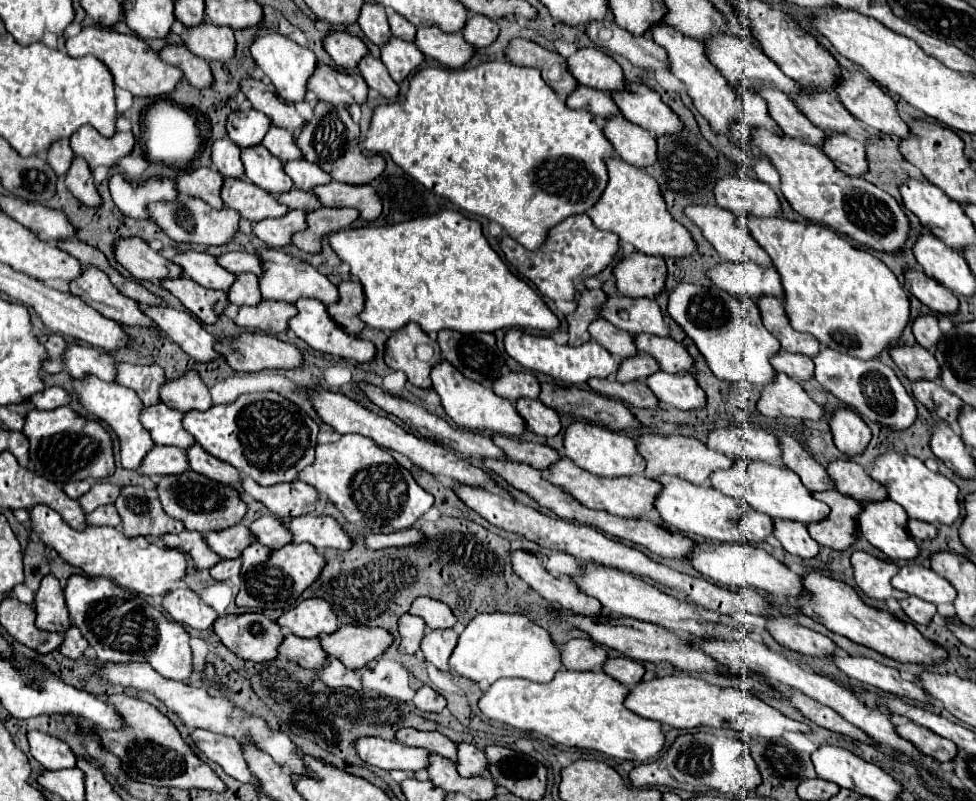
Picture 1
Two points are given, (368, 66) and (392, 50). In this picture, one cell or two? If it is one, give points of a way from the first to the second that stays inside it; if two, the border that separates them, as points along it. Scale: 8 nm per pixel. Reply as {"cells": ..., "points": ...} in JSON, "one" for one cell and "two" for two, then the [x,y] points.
{"cells":"two","points":[[380,59],[385,64],[385,67],[387,67],[389,75],[393,78],[393,81],[396,81],[399,84]]}

